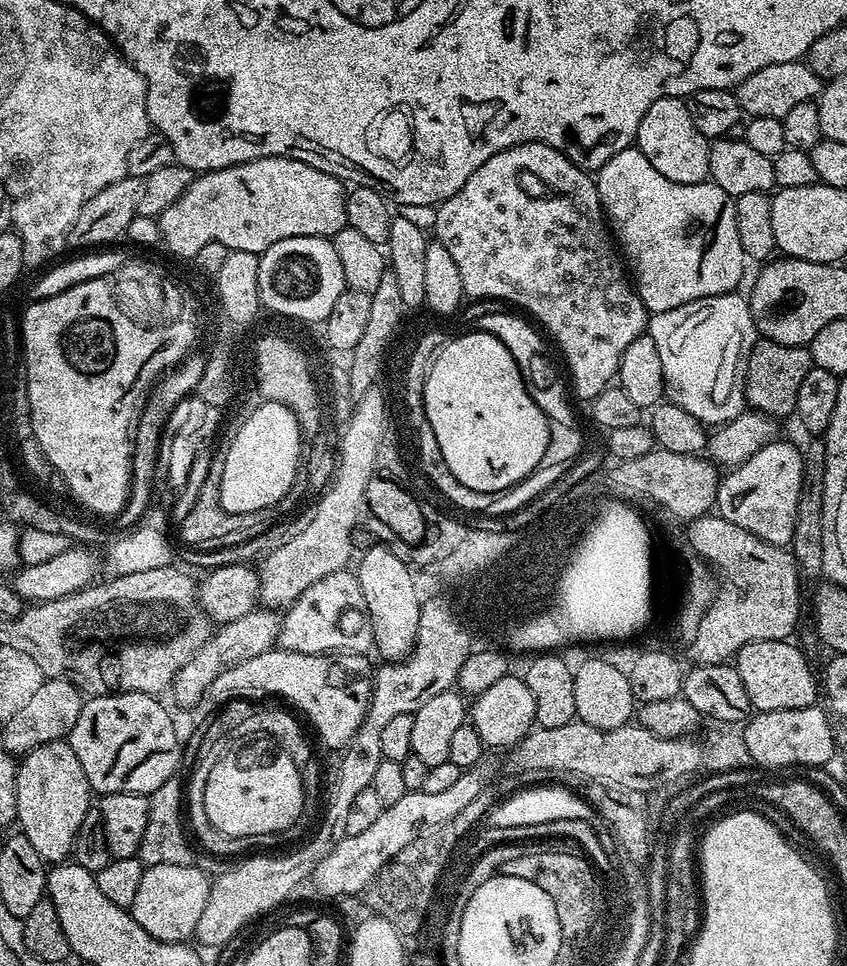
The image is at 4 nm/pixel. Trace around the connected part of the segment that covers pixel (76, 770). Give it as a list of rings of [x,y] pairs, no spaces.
[[[67,739],[46,742],[22,756],[16,769],[16,820],[19,831],[38,850],[45,865],[62,864],[71,857],[78,826],[93,804],[86,770]]]

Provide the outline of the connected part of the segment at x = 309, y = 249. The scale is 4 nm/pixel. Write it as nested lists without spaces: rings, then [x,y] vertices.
[[[323,236],[310,238],[286,238],[282,242],[274,242],[260,256],[258,266],[258,290],[260,303],[265,309],[277,312],[280,316],[293,316],[296,320],[316,320],[322,322],[330,314],[334,302],[338,302],[338,294],[345,290],[342,278],[342,266],[338,263],[338,253],[334,250],[331,239]]]

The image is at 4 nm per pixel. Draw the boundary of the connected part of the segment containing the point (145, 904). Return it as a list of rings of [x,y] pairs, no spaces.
[[[192,864],[147,866],[130,909],[132,917],[138,926],[142,926],[142,930],[146,930],[146,934],[162,942],[183,944],[191,941],[195,937],[198,918],[206,907],[209,885],[209,877],[204,877]]]

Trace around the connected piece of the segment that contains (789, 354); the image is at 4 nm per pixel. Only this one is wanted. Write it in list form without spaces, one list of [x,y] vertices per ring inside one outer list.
[[[757,339],[746,356],[742,368],[742,383],[747,407],[753,412],[764,412],[773,418],[791,417],[796,411],[798,389],[808,371],[814,367],[812,353],[804,346],[786,346],[773,340]]]

